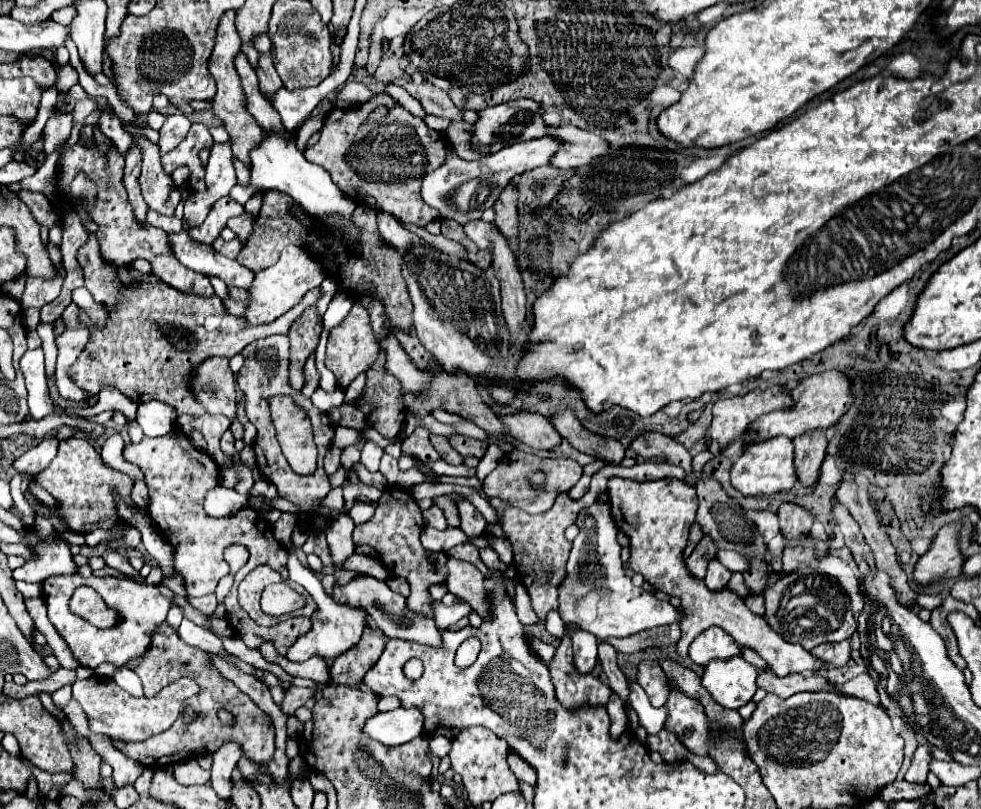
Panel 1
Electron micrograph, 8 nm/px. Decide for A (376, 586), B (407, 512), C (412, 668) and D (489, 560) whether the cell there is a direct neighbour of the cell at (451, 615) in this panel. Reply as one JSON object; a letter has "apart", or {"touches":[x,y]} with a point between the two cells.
{"A":{"touches":[437,625]},"B":{"touches":[431,609]},"C":"apart","D":"apart"}

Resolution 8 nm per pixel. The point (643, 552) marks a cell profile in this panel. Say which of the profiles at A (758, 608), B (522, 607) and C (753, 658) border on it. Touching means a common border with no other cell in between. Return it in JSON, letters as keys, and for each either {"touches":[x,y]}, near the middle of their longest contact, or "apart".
{"A":{"touches":[751,610]},"B":"apart","C":{"touches":[759,655]}}

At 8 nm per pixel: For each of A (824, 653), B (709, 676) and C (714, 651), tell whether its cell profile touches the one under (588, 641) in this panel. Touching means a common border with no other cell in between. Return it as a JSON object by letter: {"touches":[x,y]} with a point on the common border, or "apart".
{"A":"apart","B":"apart","C":"apart"}

